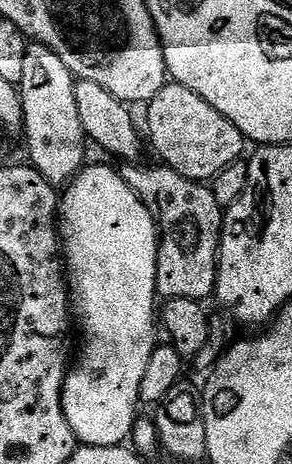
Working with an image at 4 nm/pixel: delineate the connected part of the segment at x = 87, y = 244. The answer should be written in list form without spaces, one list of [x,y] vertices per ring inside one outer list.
[[[92,164],[81,169],[77,177],[64,187],[59,198],[59,218],[71,310],[76,321],[77,318],[81,321],[81,334],[85,337],[81,359],[78,362],[76,359],[75,365],[65,375],[65,387],[61,393],[63,412],[80,445],[119,446],[132,435],[133,423],[139,417],[137,406],[141,402],[143,372],[147,372],[151,352],[157,345],[154,334],[155,311],[159,306],[157,223],[149,207],[144,206],[140,196],[127,185],[120,169]]]

